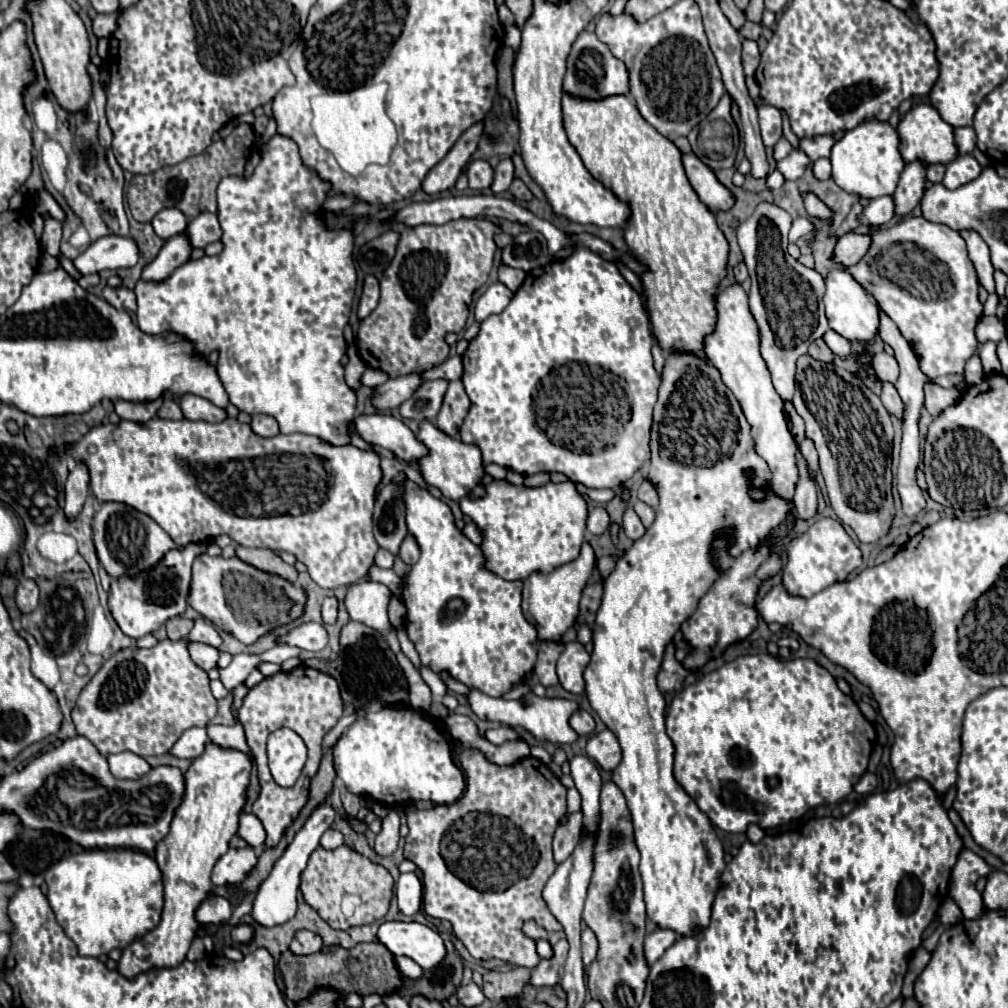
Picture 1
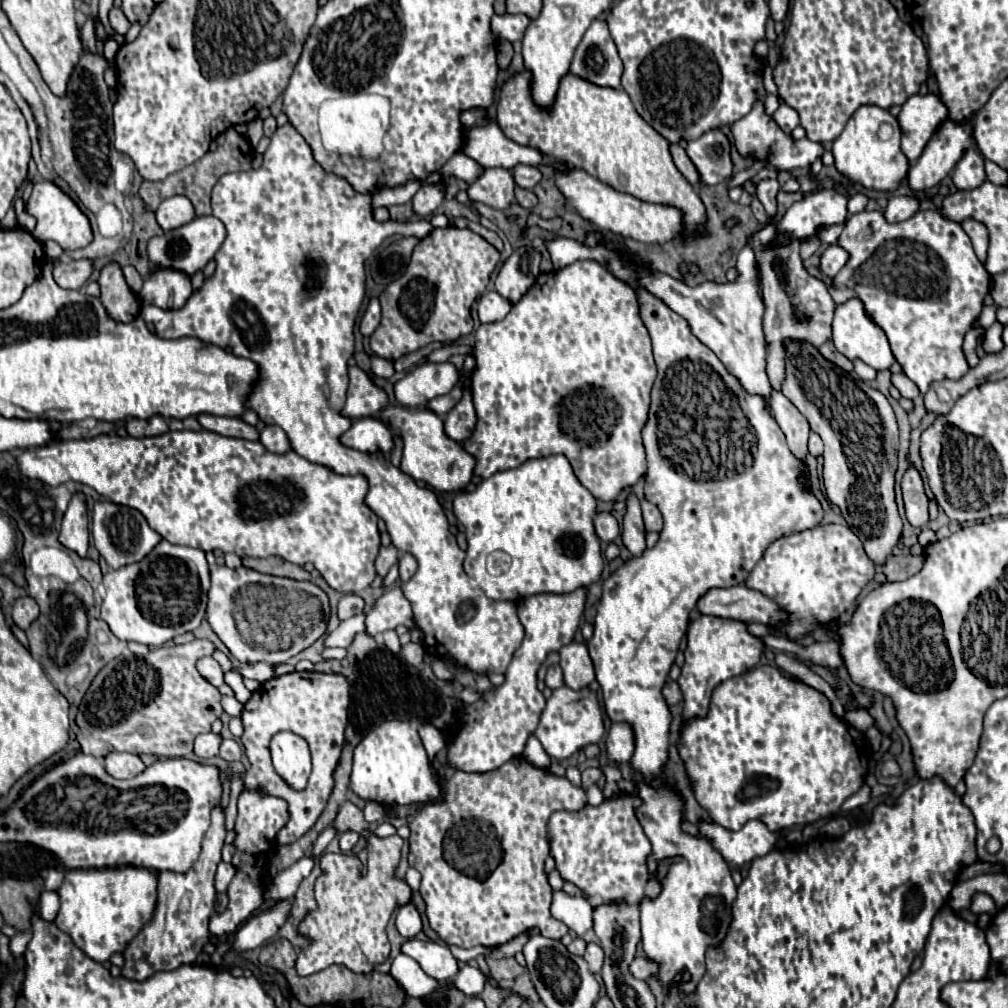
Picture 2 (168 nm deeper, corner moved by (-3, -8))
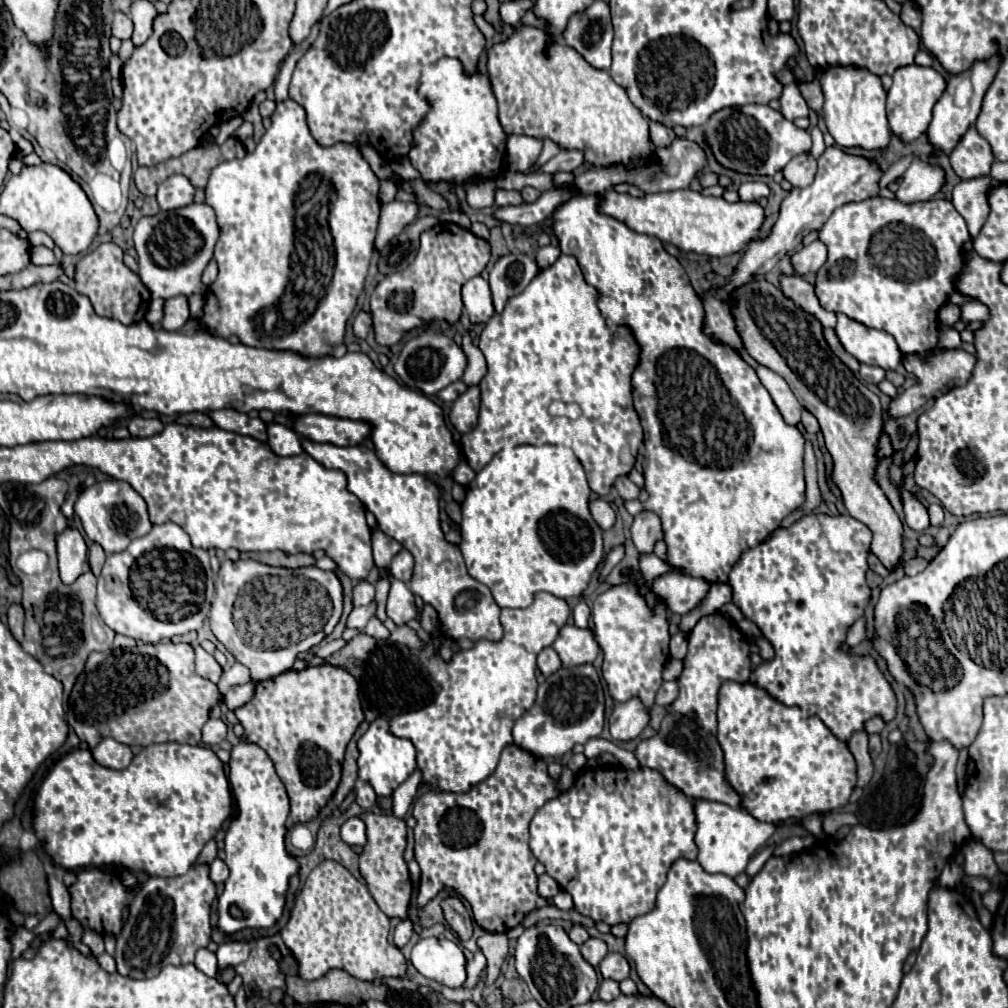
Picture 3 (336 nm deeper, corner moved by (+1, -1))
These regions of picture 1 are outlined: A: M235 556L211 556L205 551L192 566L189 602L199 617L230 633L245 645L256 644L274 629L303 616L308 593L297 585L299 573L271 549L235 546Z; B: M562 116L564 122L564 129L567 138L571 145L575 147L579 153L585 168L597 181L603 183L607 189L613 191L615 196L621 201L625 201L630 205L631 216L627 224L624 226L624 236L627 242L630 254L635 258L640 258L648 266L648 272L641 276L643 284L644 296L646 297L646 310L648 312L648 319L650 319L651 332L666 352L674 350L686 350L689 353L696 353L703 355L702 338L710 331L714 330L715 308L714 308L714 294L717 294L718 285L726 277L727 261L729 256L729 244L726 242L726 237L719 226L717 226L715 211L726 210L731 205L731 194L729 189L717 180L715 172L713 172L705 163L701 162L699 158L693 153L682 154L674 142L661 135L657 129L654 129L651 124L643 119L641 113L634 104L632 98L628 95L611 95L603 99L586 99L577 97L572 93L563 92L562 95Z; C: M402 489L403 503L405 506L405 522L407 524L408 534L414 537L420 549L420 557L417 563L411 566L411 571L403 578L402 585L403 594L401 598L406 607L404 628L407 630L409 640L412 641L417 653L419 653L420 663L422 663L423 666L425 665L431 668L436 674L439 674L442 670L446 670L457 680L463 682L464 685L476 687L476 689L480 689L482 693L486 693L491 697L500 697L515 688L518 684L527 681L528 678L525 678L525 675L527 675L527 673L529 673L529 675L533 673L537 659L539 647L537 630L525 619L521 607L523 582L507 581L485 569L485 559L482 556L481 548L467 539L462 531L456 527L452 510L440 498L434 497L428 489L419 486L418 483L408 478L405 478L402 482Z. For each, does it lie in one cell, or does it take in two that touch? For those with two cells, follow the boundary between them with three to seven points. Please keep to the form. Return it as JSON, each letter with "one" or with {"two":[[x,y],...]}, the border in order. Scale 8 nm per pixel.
{"A":{"two":[[235,555],[248,564],[252,564],[267,572],[276,573],[295,583]]},"B":{"two":[[682,154],[681,164],[690,186],[698,197],[714,211]]},"C":"one"}

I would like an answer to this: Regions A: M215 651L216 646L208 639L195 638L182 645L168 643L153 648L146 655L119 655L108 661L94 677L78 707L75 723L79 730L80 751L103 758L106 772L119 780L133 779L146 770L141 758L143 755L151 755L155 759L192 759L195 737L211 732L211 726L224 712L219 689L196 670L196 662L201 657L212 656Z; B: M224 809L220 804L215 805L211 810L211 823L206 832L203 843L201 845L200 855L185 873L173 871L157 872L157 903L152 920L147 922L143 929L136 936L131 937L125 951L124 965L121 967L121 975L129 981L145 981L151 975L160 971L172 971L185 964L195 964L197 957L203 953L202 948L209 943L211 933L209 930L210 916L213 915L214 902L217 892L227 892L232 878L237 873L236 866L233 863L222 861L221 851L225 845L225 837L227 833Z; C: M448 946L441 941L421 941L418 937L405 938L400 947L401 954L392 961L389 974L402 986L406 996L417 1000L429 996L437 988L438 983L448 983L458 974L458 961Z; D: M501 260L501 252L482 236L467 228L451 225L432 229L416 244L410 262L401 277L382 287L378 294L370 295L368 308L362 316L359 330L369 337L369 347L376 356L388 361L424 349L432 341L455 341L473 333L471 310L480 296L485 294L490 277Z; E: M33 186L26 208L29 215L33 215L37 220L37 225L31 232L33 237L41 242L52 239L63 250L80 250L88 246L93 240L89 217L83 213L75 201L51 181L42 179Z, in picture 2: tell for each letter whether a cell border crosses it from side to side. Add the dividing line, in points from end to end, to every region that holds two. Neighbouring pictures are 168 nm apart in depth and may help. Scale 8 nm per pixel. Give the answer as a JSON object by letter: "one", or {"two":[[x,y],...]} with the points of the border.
{"A":{"two":[[140,756],[131,752],[112,751],[102,757]]},"B":{"two":[[222,861],[217,865],[214,873],[214,888],[217,891]]},"C":{"two":[[401,954],[407,954],[429,976],[438,982]]},"D":{"two":[[378,294],[381,317],[369,336]]},"E":"one"}

